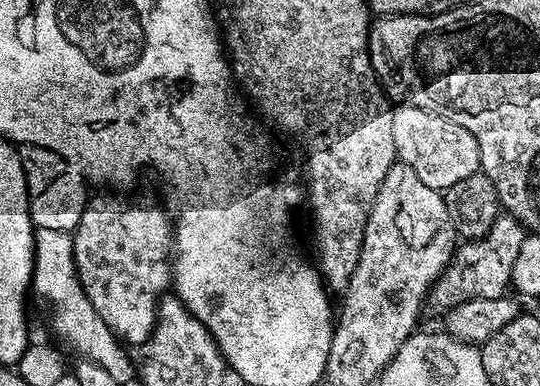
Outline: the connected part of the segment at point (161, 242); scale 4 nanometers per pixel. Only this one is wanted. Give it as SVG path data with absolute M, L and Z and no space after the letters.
M97 192L97 194L88 199L85 203L85 210L81 214L79 224L71 231L74 242L74 262L78 272L78 280L82 284L83 292L87 294L87 298L91 302L95 311L103 318L103 323L107 324L107 328L114 337L122 343L130 342L133 348L146 342L153 335L153 328L157 324L157 307L163 295L171 286L171 255L173 253L173 224L170 215L164 209L160 210L157 206L152 206L149 202L132 202L129 198L120 198L117 192Z

